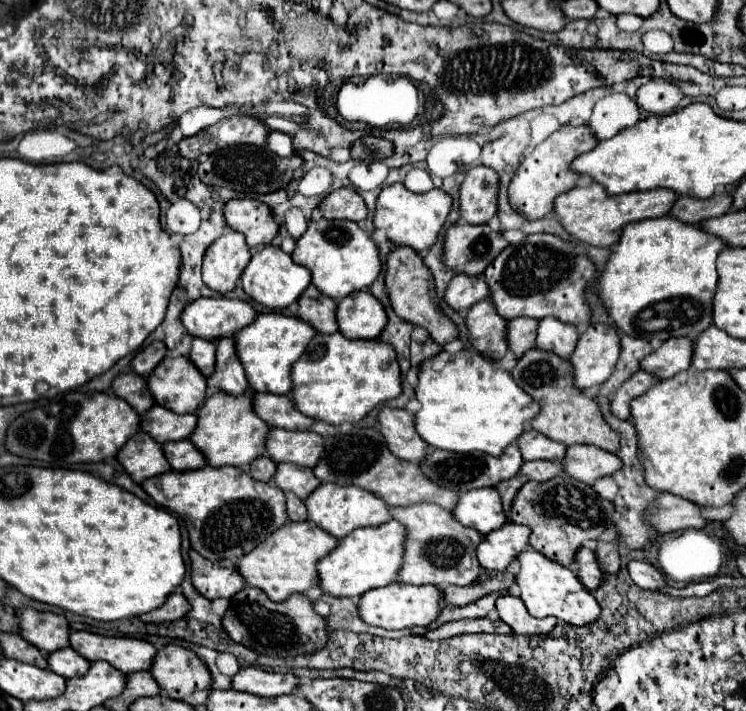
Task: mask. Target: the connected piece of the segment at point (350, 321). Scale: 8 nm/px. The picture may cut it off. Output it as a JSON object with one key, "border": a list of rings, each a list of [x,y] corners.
{"border":[[[355,291],[355,295],[347,295],[347,299],[339,303],[337,321],[339,321],[339,331],[343,335],[359,339],[377,339],[387,325],[387,313],[375,295],[371,295],[369,291]]]}

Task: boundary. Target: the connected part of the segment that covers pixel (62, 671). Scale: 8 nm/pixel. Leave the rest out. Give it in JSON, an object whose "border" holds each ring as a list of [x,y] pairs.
{"border":[[[71,647],[59,649],[59,651],[55,651],[55,653],[49,655],[49,669],[51,671],[59,671],[59,675],[63,675],[65,679],[83,677],[89,671],[89,667],[91,667],[91,663],[87,659],[83,659]]]}

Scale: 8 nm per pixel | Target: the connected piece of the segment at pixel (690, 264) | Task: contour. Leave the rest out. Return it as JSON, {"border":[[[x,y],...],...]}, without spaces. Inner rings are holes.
{"border":[[[671,215],[659,219],[633,221],[623,227],[619,243],[599,277],[599,297],[609,309],[613,325],[631,337],[697,337],[713,323],[713,297],[717,289],[715,259],[727,247],[727,243],[713,233],[699,229],[699,225],[687,225]]]}

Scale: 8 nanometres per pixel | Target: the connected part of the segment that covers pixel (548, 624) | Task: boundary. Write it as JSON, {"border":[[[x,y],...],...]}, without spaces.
{"border":[[[501,595],[497,599],[497,611],[501,621],[511,625],[513,631],[521,635],[543,635],[543,633],[549,633],[557,625],[555,617],[543,617],[543,619],[533,617],[527,611],[525,603],[513,595]]]}

